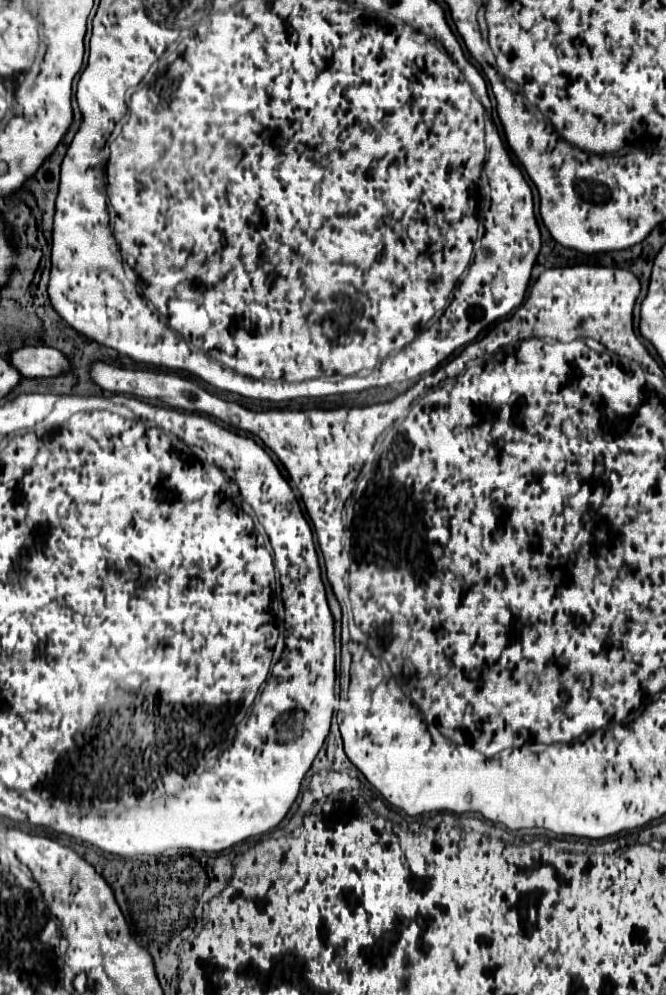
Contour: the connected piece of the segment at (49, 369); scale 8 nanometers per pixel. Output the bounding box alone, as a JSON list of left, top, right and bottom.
[7,346,69,378]

